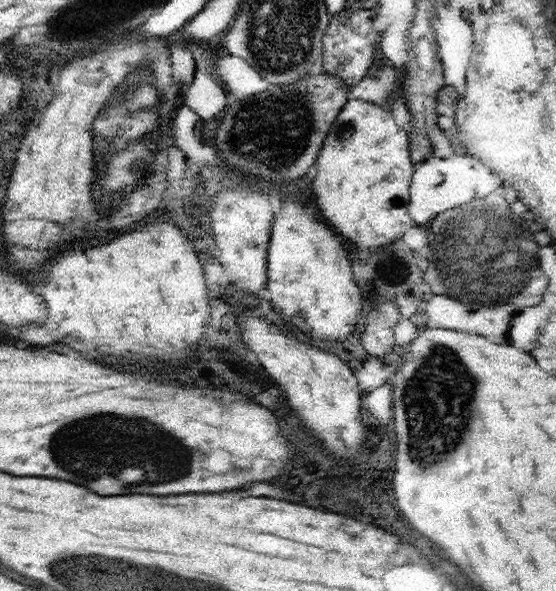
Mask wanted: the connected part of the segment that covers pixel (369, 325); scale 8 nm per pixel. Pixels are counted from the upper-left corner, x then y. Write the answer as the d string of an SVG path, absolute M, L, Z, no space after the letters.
M381 302L377 308L373 308L367 314L367 320L363 324L361 332L361 346L367 350L367 354L383 358L383 354L393 350L393 326L399 320L399 310L395 302Z

